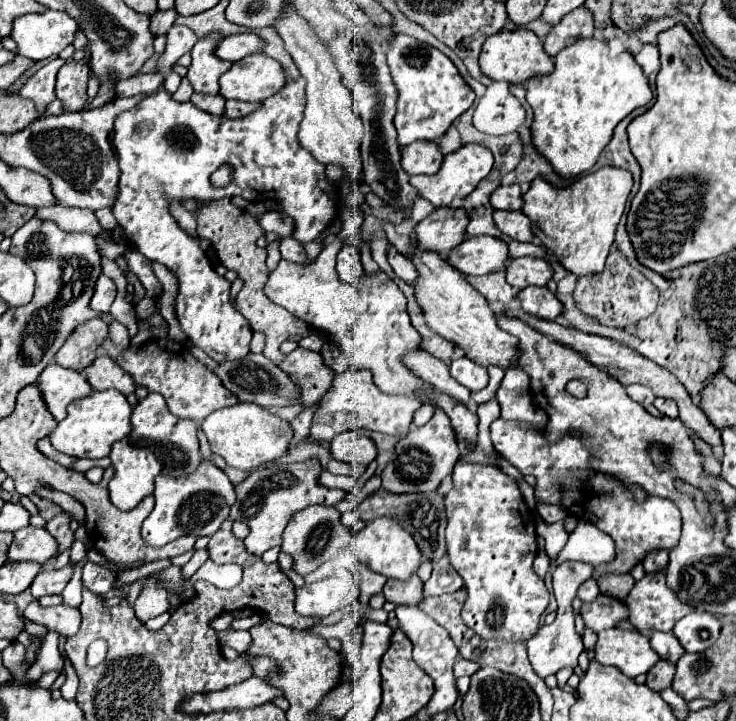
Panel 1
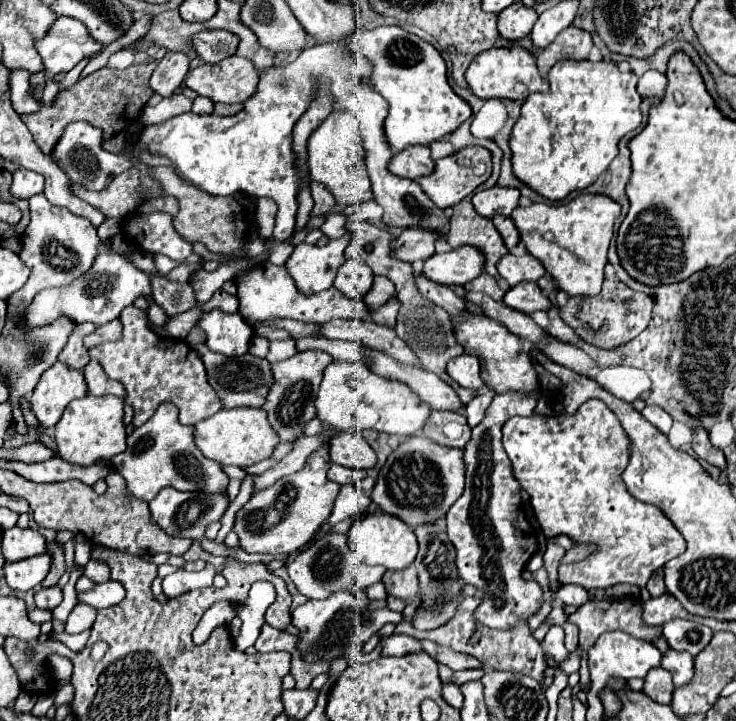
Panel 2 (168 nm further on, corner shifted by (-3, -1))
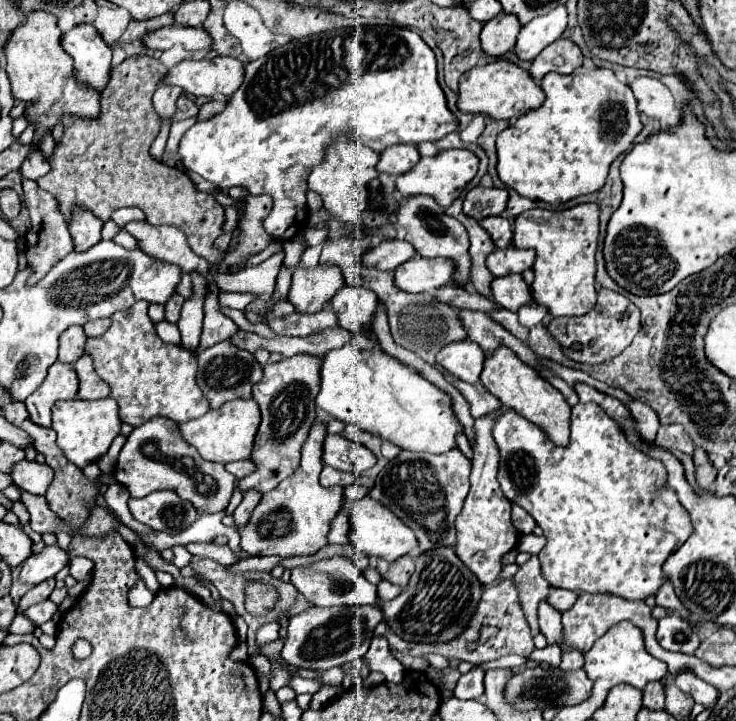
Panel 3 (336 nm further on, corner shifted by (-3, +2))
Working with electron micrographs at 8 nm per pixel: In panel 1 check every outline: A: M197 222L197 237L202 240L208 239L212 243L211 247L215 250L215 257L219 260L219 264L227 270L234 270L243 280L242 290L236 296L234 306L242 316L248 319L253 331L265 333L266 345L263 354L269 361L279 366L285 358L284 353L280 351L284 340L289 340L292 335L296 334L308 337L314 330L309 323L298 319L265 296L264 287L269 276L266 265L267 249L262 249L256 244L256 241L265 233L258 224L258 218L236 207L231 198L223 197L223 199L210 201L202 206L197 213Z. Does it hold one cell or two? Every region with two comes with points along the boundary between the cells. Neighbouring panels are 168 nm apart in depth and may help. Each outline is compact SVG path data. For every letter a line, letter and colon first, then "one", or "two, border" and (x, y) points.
A: one

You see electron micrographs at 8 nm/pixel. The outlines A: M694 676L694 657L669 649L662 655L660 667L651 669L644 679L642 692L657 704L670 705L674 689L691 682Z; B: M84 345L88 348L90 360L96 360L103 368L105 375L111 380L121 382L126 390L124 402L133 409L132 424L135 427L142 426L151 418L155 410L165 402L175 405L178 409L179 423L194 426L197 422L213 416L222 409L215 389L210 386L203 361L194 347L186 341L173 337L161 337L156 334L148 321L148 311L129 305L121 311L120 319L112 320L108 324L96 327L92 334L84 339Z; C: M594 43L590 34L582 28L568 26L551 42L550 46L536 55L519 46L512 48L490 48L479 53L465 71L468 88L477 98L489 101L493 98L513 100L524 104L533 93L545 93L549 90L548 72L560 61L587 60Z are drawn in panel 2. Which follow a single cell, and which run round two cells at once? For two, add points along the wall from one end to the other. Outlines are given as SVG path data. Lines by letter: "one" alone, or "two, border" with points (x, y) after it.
A: two, border (660, 667), (662, 666), (670, 674), (674, 688)
B: two, border (120, 319), (121, 334), (117, 340), (105, 341), (88, 349)
C: two, border (535, 55), (538, 71), (546, 78)

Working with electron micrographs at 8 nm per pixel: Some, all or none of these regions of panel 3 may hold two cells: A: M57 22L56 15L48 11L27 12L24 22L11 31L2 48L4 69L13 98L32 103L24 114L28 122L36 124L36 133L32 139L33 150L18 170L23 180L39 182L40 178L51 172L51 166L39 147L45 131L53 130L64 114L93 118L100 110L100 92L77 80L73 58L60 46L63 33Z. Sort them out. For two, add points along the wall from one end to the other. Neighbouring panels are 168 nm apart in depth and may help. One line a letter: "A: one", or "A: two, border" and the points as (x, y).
A: one

